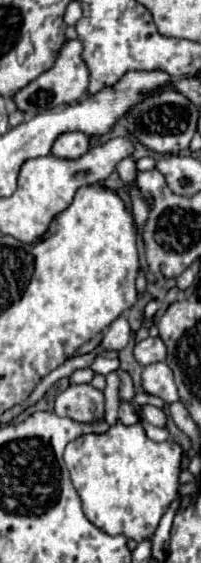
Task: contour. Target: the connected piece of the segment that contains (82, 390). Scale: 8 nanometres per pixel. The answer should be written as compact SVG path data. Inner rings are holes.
M71 384L55 398L55 414L79 422L103 418L103 392L91 384Z

